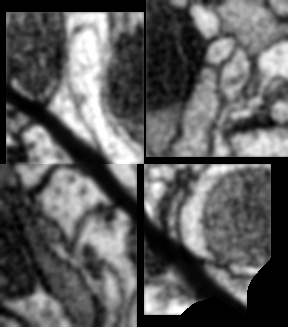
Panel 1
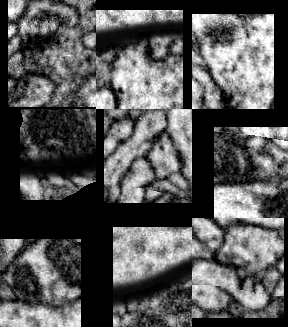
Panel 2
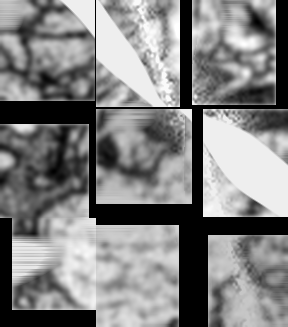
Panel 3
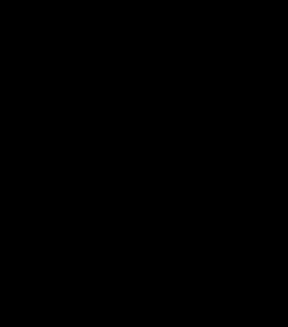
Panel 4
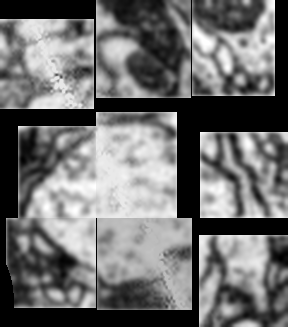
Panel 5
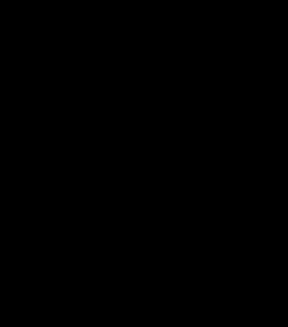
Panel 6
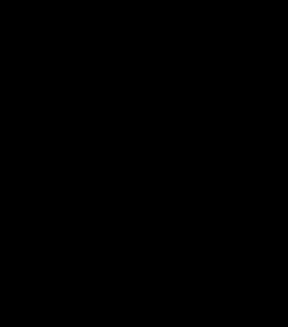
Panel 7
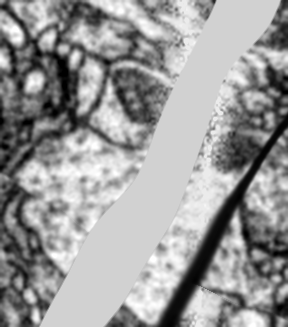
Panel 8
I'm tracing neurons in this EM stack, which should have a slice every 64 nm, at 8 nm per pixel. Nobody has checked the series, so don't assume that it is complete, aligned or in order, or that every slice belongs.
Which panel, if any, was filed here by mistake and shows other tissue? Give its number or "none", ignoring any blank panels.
1

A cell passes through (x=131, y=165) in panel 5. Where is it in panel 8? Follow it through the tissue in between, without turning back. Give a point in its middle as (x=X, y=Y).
(x=168, y=247)

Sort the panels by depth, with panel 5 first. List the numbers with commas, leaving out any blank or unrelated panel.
5, 8, 3, 2

